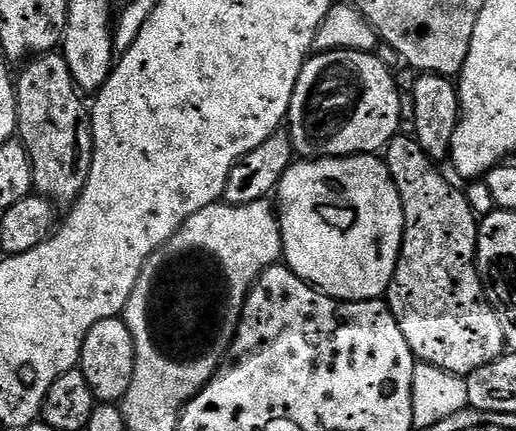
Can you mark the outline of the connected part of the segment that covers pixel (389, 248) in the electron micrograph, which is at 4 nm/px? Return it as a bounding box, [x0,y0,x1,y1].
[278,154,405,302]

